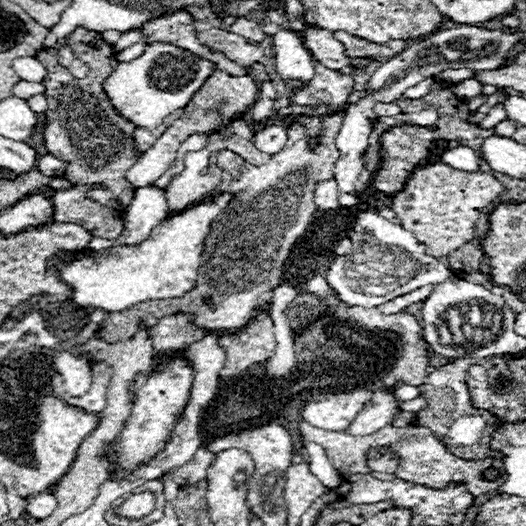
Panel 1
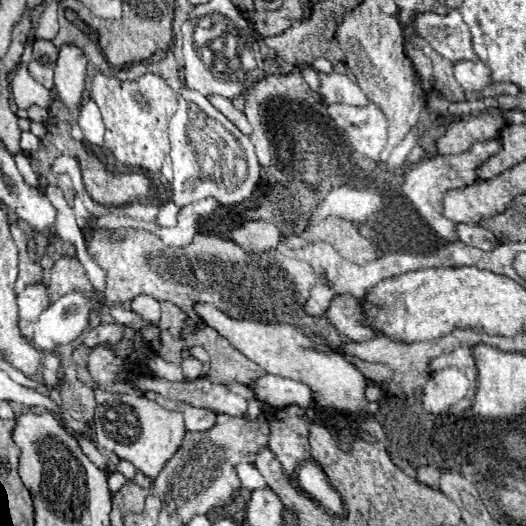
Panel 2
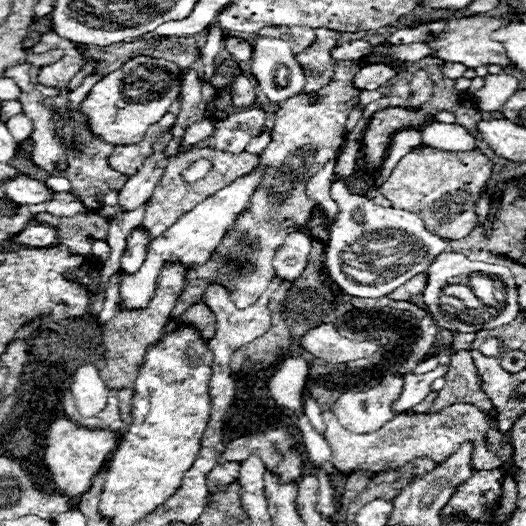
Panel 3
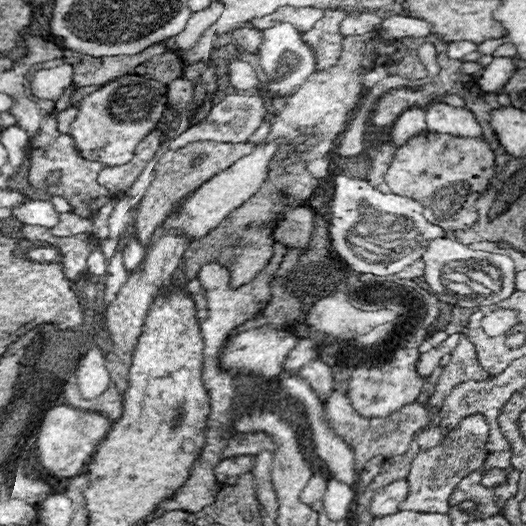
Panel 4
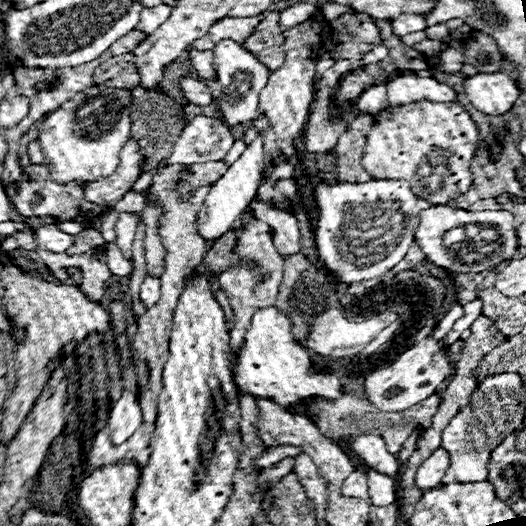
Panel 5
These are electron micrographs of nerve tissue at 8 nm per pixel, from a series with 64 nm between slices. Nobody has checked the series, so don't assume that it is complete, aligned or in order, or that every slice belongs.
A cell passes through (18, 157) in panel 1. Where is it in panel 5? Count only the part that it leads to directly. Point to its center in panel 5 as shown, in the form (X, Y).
(54, 239)

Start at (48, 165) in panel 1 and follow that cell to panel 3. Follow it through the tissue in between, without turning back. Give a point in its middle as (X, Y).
(60, 184)

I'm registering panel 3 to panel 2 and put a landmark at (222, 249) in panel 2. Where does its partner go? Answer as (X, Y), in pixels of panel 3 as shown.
(291, 227)

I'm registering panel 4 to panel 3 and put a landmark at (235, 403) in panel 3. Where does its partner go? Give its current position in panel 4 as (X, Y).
(235, 392)

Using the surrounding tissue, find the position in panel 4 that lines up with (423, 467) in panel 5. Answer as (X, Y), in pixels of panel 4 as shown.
(386, 489)

